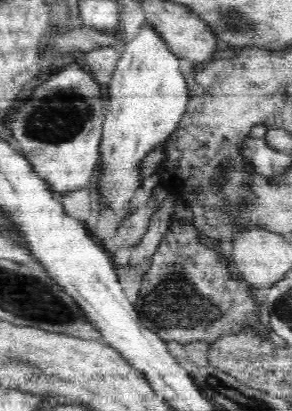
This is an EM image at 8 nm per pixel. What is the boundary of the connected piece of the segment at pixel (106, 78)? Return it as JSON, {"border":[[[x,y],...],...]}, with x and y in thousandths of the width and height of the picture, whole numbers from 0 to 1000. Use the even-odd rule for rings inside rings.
{"border":[[[336,112],[295,129],[295,156],[308,161],[305,178],[318,192],[363,217],[384,195],[411,141],[414,131],[397,114]]]}

